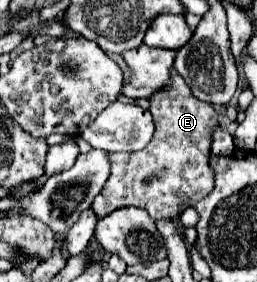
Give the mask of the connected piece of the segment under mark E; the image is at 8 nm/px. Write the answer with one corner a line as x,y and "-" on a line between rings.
172,71
172,83
168,87
164,87
164,91
158,91
156,95
150,97
150,113
154,117
154,125
156,125
156,133
150,141
150,145
146,145
142,151
136,153
112,153
110,155
110,163
112,163
112,173
102,189
102,193
94,199
92,209
96,211
98,219
108,215
114,209
126,207
126,205
136,205
146,209
152,219
160,221
160,219
172,219
178,221
180,217
180,205
190,201
196,203
200,199
204,199
214,183
212,183
212,167
208,163
210,159
210,141
212,141
212,133
218,125
218,113
214,111
214,107
210,103
200,103
190,87
184,83
184,79

